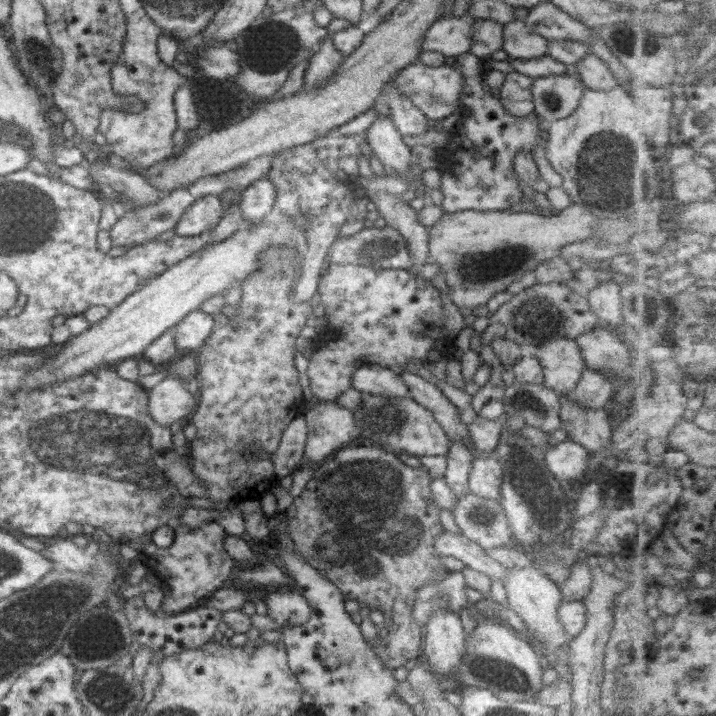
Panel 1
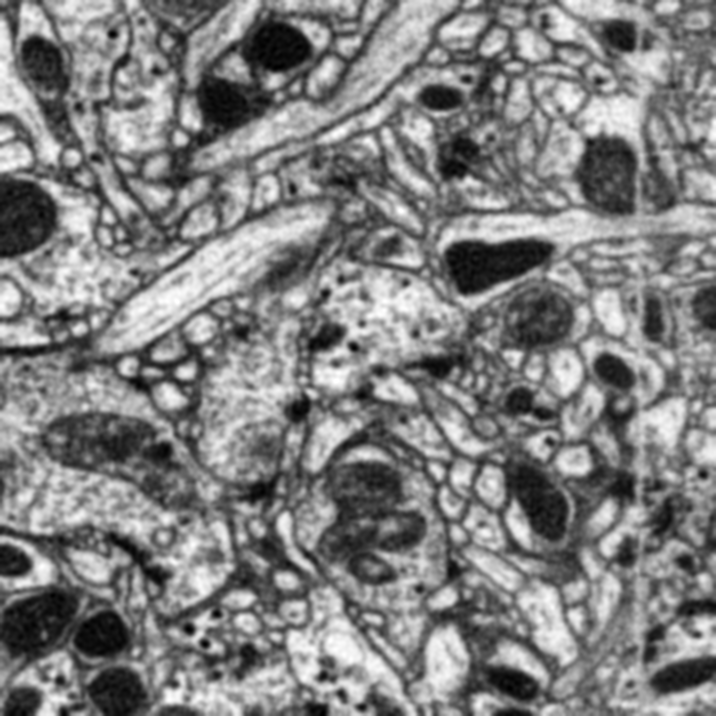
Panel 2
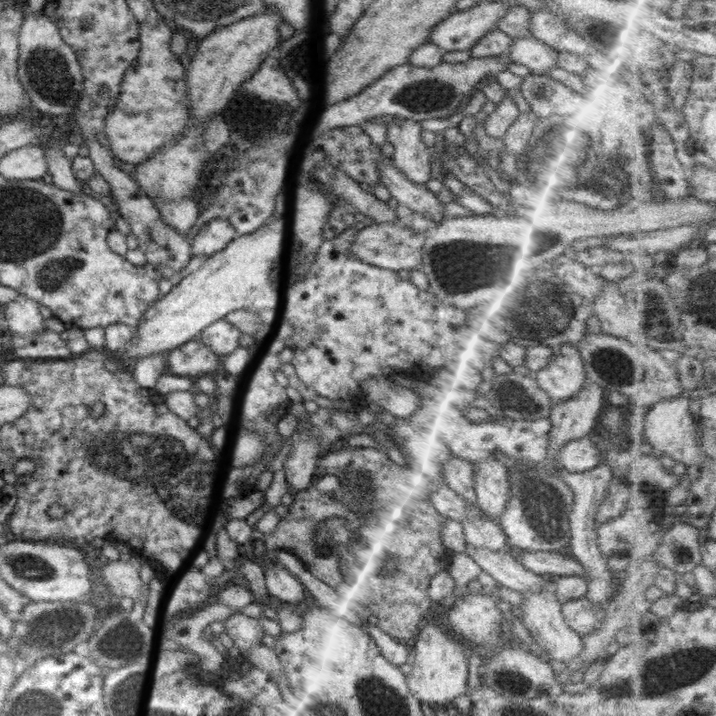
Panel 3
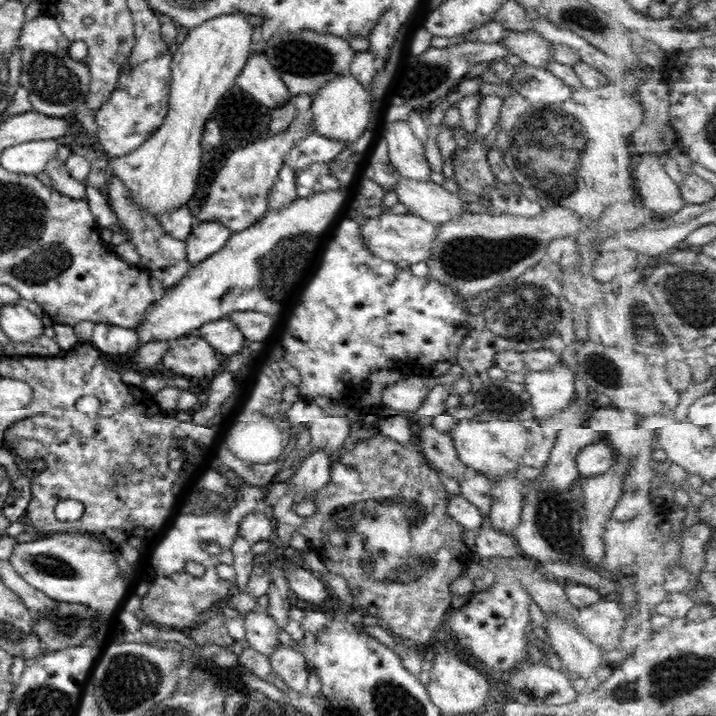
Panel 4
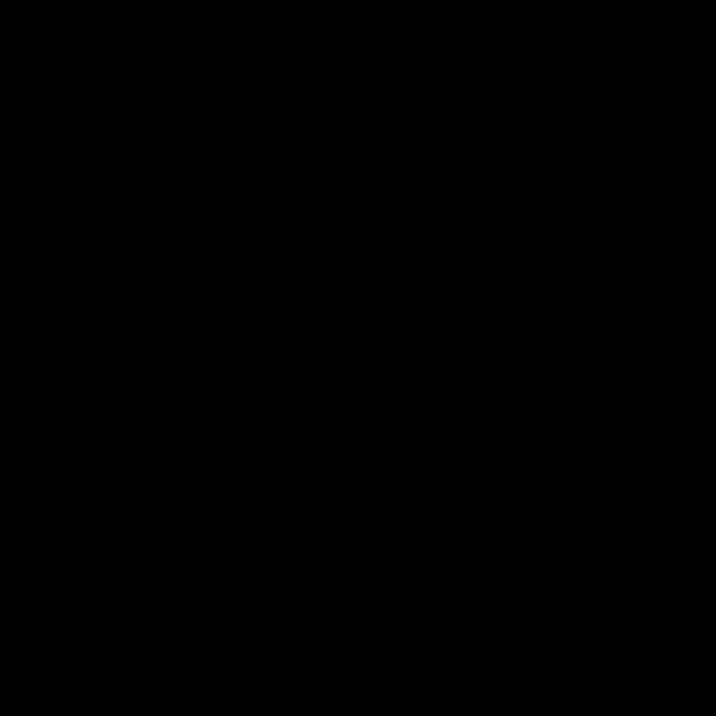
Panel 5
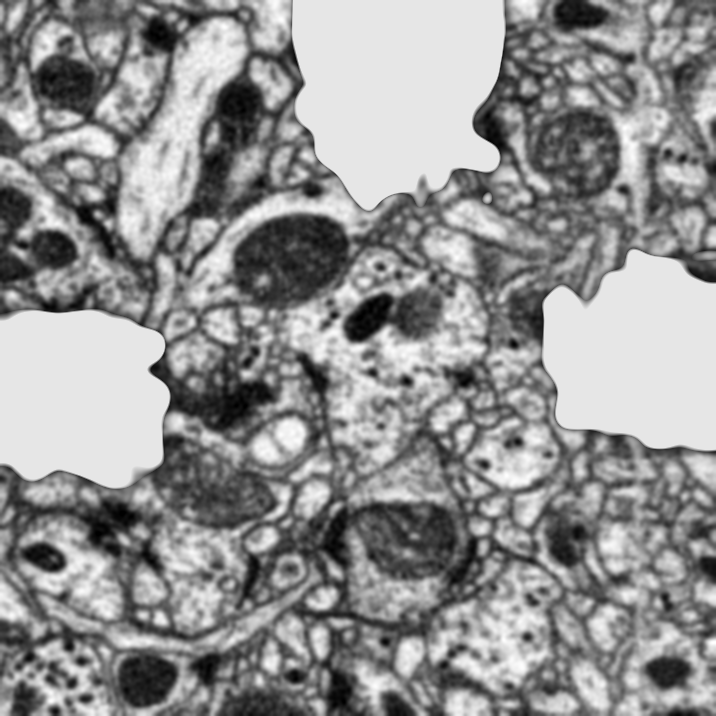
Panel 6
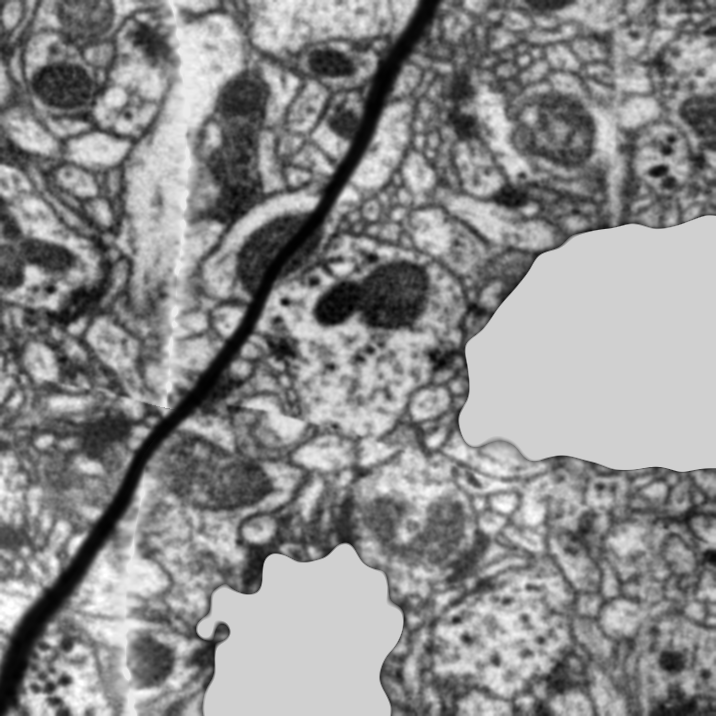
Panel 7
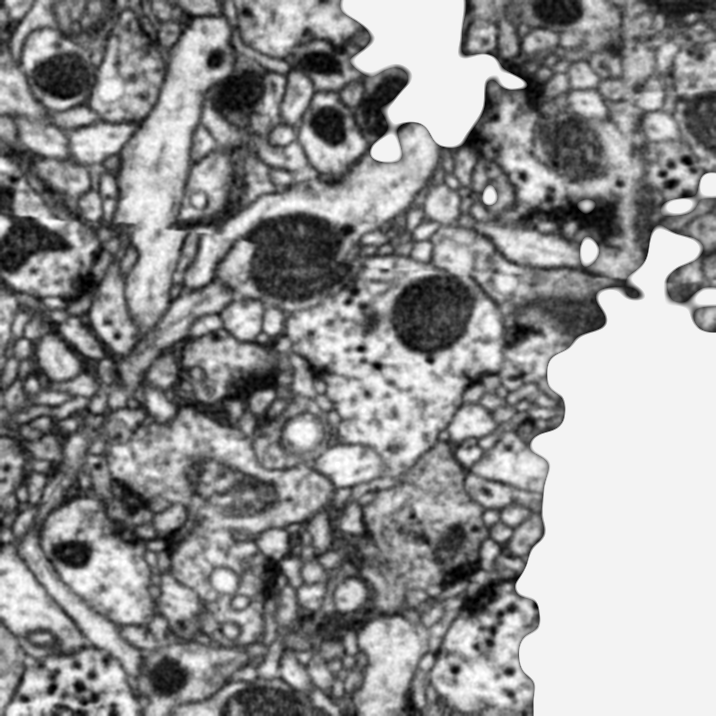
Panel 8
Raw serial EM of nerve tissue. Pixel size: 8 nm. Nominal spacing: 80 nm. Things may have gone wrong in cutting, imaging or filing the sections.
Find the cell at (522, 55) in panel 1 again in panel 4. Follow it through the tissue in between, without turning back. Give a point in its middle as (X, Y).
(532, 49)

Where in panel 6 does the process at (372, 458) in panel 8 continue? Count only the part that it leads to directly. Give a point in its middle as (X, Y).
(319, 463)

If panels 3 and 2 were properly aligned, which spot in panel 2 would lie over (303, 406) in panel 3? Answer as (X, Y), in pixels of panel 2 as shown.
(322, 405)

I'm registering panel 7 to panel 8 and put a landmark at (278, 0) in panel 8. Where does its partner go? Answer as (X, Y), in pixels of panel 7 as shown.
(292, 1)

